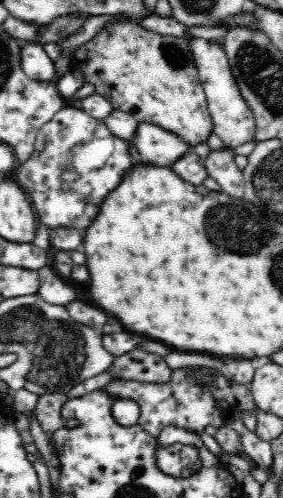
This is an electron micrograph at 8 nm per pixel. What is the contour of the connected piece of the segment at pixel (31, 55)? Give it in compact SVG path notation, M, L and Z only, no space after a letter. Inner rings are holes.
M23 42L21 44L21 67L35 81L56 82L54 61L48 56L43 45Z

